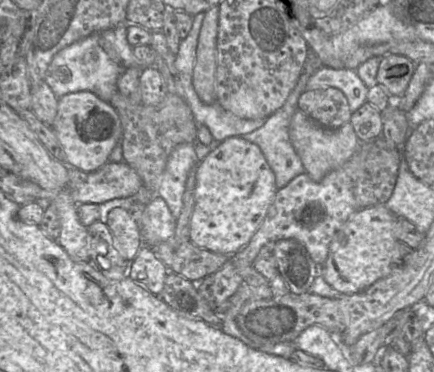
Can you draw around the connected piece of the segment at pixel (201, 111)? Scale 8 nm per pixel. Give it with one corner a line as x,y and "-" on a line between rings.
190,86
185,87
184,100
188,103
196,123
207,126
216,142
221,142
230,136
250,133
261,127
266,120
266,118
240,118
223,109
217,102
205,104

